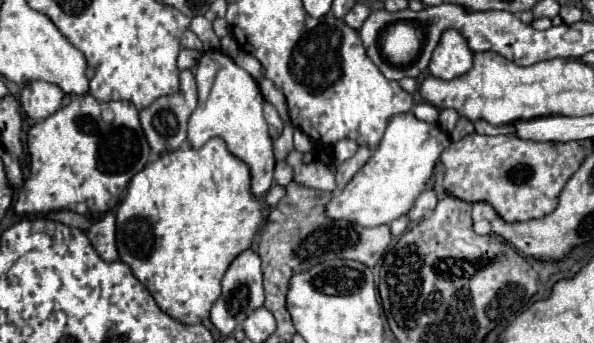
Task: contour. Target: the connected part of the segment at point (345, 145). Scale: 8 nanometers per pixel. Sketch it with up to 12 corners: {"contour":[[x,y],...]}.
{"contour":[[339,140],[333,146],[337,162],[347,160],[357,152],[355,140]]}

